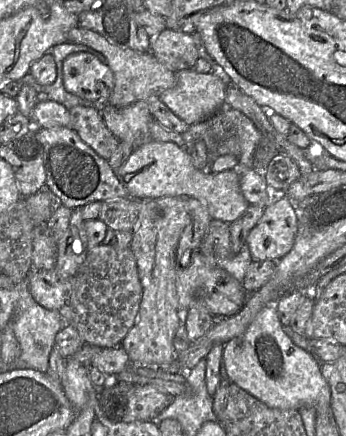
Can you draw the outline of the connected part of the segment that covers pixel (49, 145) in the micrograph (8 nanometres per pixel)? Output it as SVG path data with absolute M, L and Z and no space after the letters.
M46 126L37 129L36 137L42 146L46 172L46 189L70 209L81 208L91 202L103 202L130 195L109 161L100 157L69 127Z

